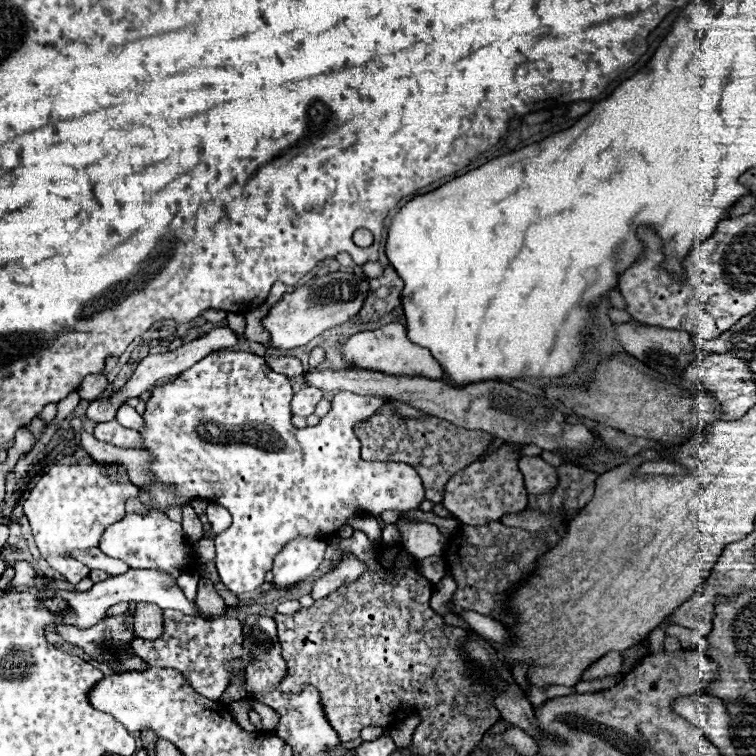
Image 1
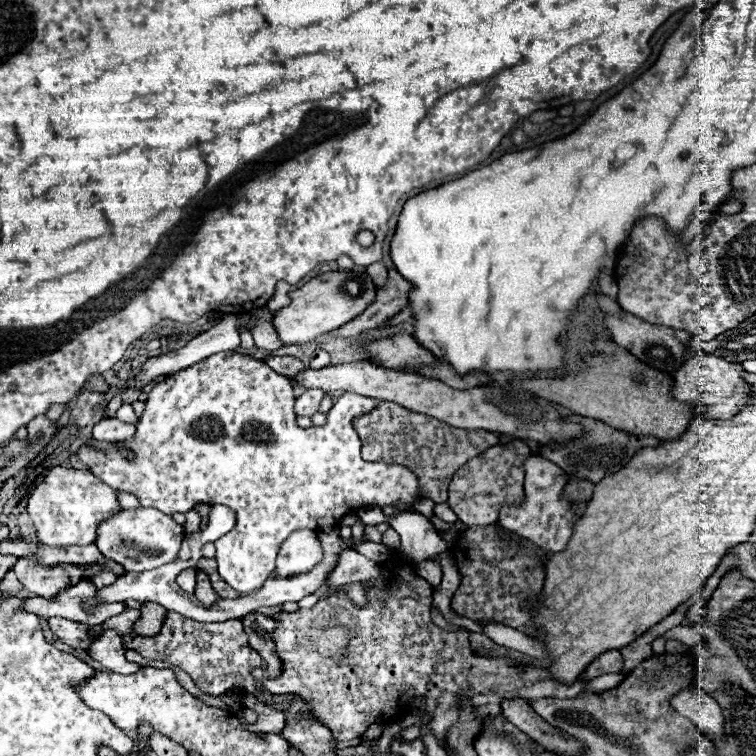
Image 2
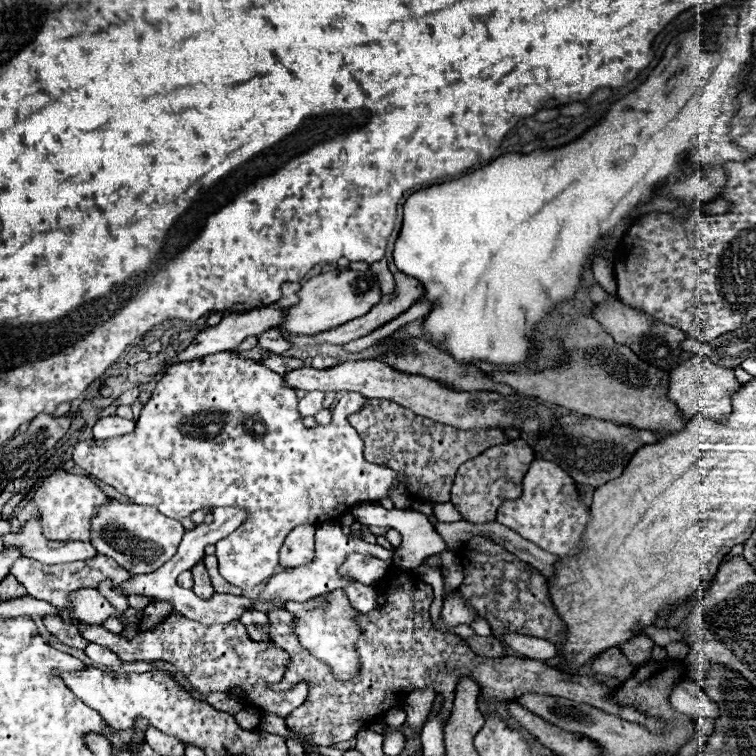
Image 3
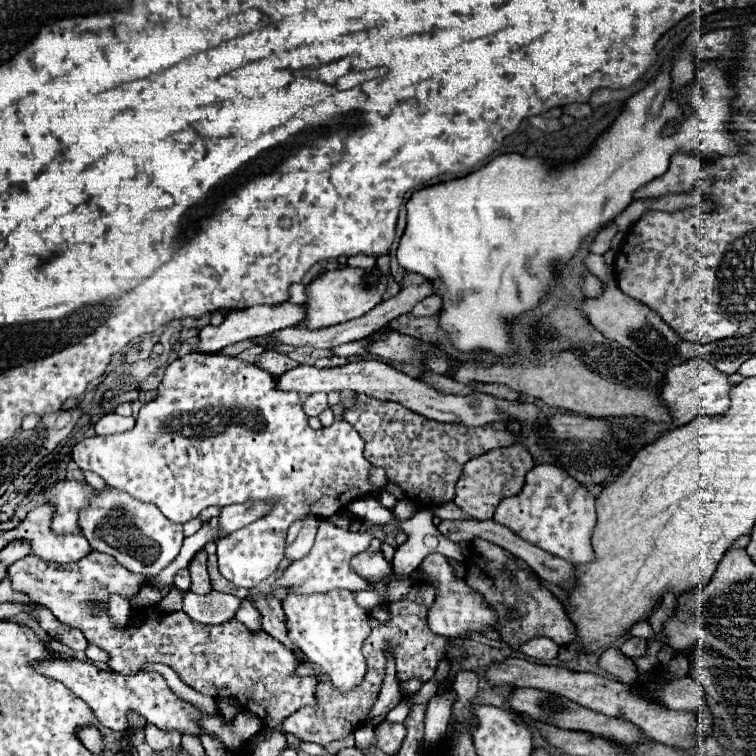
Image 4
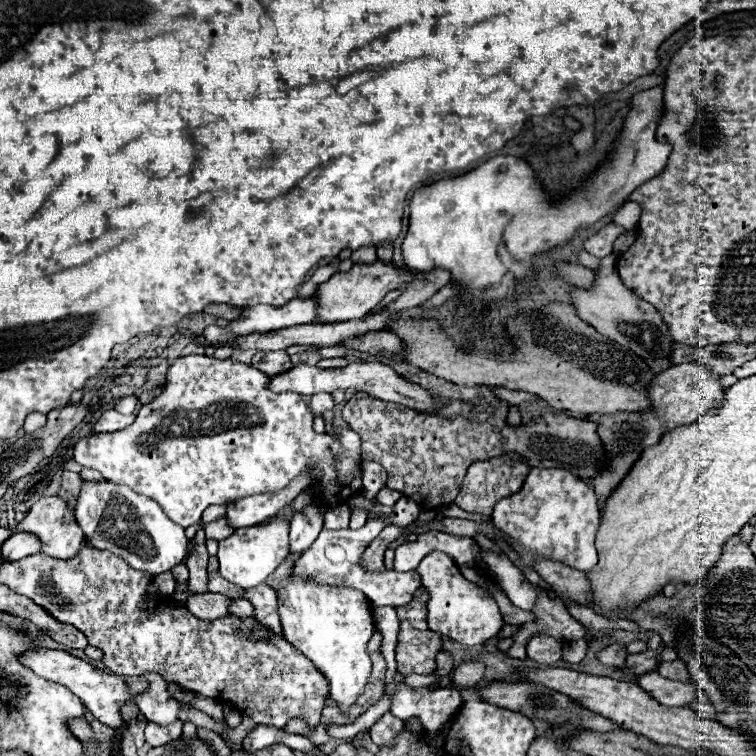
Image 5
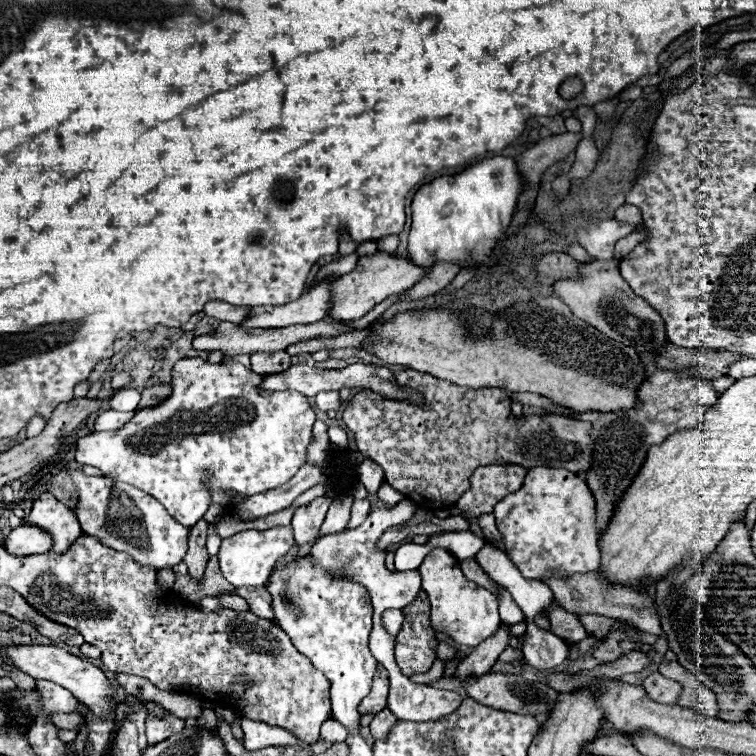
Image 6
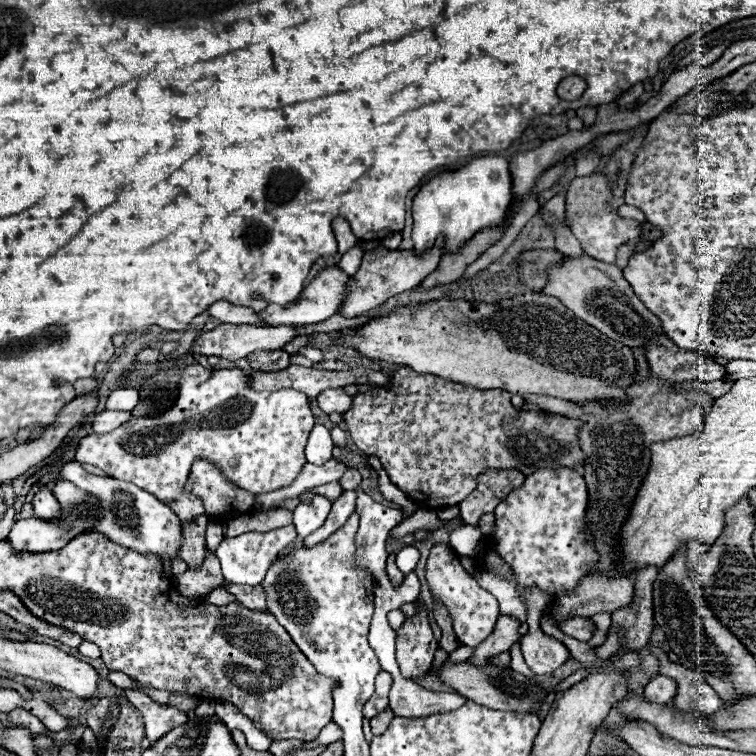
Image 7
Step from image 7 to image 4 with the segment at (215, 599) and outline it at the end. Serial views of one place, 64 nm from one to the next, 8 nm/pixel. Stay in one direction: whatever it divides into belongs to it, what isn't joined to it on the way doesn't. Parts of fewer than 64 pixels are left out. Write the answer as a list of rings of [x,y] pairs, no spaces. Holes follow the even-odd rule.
[[[242,600],[238,612],[236,612],[236,620],[244,622],[250,630],[258,630],[262,624],[260,624],[260,614],[256,612],[254,604],[248,602],[248,600]]]

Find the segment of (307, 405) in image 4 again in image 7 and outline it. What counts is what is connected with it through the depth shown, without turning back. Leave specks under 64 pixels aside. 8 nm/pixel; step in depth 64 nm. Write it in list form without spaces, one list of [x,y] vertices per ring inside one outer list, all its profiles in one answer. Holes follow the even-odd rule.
[[[332,388],[332,390],[324,390],[318,398],[318,406],[320,410],[330,416],[332,412],[348,412],[354,404],[352,404],[352,396],[346,394],[344,388]]]

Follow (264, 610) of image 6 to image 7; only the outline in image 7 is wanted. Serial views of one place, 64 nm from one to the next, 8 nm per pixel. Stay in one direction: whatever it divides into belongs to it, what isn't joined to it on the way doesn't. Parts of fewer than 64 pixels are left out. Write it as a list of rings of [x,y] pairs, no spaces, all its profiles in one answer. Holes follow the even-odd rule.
[[[224,580],[224,588],[230,594],[234,594],[246,608],[266,610],[266,596],[264,596],[264,590],[260,586],[252,588],[252,586],[244,586],[244,584],[230,584],[228,580]]]

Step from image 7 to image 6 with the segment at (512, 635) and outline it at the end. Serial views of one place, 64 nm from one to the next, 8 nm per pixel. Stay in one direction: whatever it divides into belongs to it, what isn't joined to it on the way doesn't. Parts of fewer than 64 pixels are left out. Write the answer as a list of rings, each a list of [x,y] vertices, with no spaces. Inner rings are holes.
[[[500,622],[500,628],[482,644],[478,644],[460,664],[456,670],[456,676],[460,680],[468,678],[468,676],[482,676],[482,672],[488,672],[492,668],[492,664],[498,660],[498,656],[508,648],[508,640],[510,640],[510,626]]]

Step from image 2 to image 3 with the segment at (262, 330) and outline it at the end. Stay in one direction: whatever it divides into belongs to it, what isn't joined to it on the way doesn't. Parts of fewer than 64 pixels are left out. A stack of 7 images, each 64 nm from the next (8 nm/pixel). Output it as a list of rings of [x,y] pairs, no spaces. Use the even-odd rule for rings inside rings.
[[[274,330],[272,334],[266,332],[264,336],[258,338],[258,344],[260,344],[264,350],[268,350],[268,352],[276,352],[276,354],[282,354],[282,352],[286,352],[286,350],[292,348],[292,344],[286,342],[286,340],[282,338],[280,330]]]

